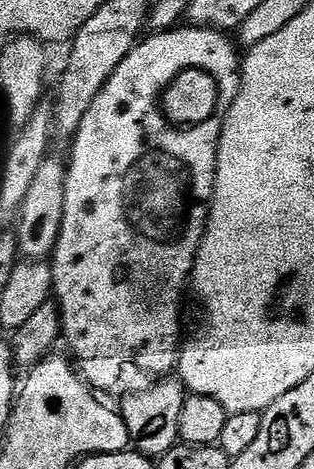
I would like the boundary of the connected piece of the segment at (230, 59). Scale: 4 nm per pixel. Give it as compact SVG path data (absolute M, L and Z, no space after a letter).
M189 25L188 27L174 27L157 31L149 36L138 40L137 46L127 55L127 59L123 59L123 63L119 63L119 67L115 67L111 79L107 79L103 91L99 91L99 95L91 103L91 111L87 111L87 115L83 115L83 123L79 127L76 137L72 138L73 154L67 157L65 171L63 227L51 258L53 267L52 296L61 309L61 331L64 344L69 344L70 351L68 350L68 352L75 362L80 380L84 381L90 390L101 395L106 395L105 393L119 393L118 395L137 393L148 388L158 379L168 378L176 370L179 350L183 344L181 300L185 297L185 289L187 293L187 286L193 275L197 248L205 234L205 224L209 218L209 205L213 202L213 188L217 174L217 140L221 137L222 119L209 121L209 127L191 131L169 129L169 125L165 125L165 121L161 121L161 117L157 117L157 109L153 109L153 101L157 101L157 89L161 89L161 85L165 85L165 81L169 81L169 77L173 77L173 73L177 73L177 69L185 69L185 65L201 65L201 69L213 69L211 79L215 79L221 86L220 106L223 110L227 110L233 105L235 95L241 86L242 58L239 53L237 57L238 46L236 44L233 46L225 38L228 36L222 30Z

